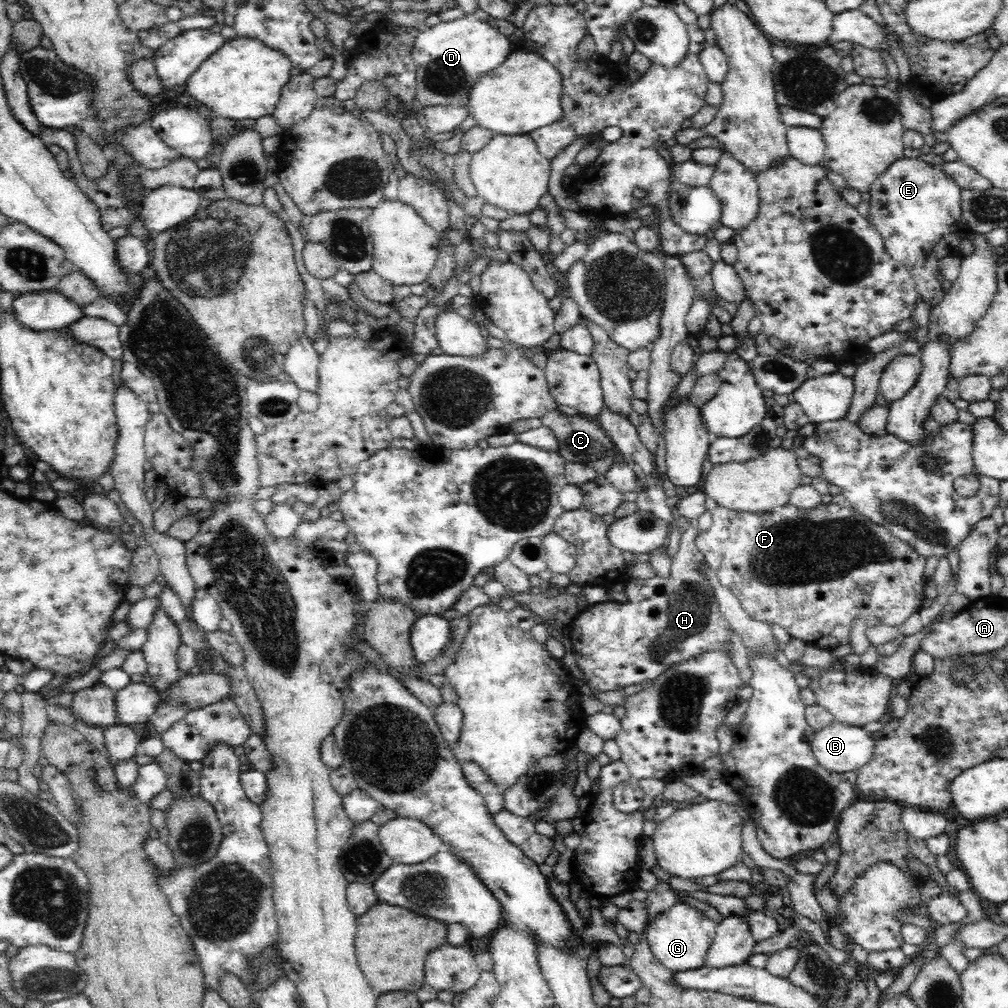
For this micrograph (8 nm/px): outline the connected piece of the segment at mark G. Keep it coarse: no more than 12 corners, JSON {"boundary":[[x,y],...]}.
{"boundary":[[678,902],[644,936],[668,970],[696,970],[718,923]]}

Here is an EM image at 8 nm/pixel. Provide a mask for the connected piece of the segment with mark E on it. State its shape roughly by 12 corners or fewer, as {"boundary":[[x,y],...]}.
{"boundary":[[920,157],[872,182],[867,218],[936,308],[972,233],[960,186]]}

